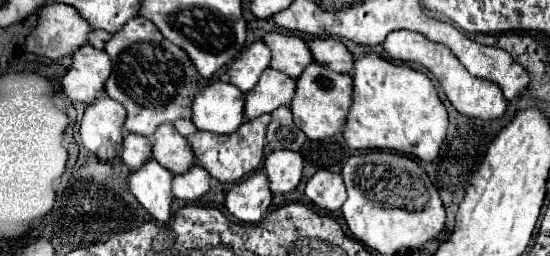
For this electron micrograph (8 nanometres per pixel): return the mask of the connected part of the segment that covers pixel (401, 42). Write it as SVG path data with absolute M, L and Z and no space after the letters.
M399 30L399 32L391 32L385 38L383 48L395 62L403 62L403 64L413 62L413 64L425 66L439 80L443 92L447 94L449 102L455 106L455 110L459 114L469 116L469 118L481 118L481 120L497 120L505 114L507 100L505 100L503 92L499 90L499 86L489 80L481 80L481 78L467 74L467 70L451 54L451 50L447 50L447 46L443 46L439 42L431 42L427 36L419 36L417 32Z

